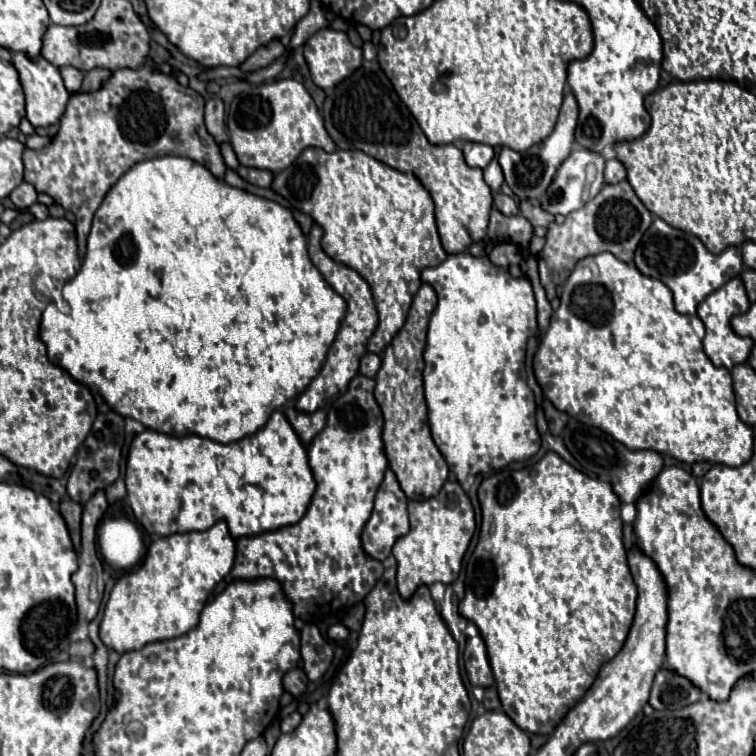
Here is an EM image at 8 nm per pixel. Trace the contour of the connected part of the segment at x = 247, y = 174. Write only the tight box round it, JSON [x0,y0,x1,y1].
[238,165,274,187]

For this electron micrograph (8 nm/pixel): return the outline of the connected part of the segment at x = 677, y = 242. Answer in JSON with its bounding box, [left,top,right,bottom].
[634,217,744,315]

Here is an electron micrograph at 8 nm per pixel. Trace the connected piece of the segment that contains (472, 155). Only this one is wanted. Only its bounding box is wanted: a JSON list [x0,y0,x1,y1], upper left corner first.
[462,143,494,169]

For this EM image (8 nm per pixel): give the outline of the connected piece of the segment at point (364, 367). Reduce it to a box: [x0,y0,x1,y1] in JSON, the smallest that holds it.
[360,353,382,377]

